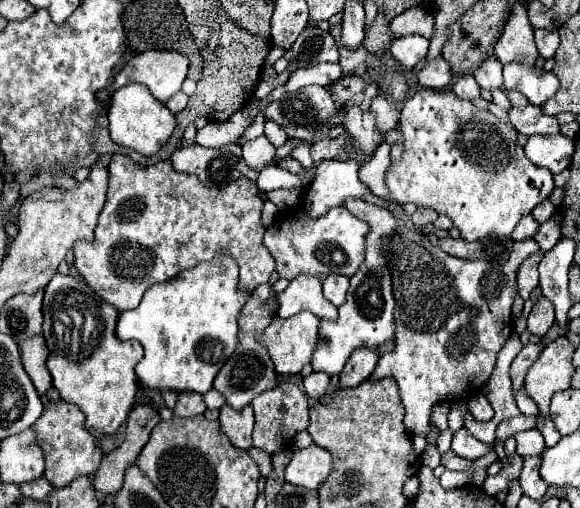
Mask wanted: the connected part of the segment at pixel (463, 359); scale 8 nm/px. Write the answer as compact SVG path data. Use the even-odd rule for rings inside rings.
M401 230L401 232L395 232L391 242L387 244L387 262L391 266L391 274L393 274L393 294L395 294L395 300L397 300L397 306L395 306L395 324L397 324L397 332L395 332L395 350L393 352L387 352L379 358L377 362L377 368L373 372L373 378L379 380L383 376L391 376L397 380L399 384L399 396L403 396L403 408L405 408L405 427L414 434L423 435L427 438L431 431L430 414L431 406L437 404L437 402L443 402L443 400L463 400L463 398L469 398L469 396L475 396L477 390L481 390L481 386L489 380L493 368L495 368L495 362L497 362L497 354L499 350L503 348L503 344L507 342L507 338L511 336L513 332L513 320L511 320L511 304L513 304L513 298L515 298L515 290L517 290L517 268L521 266L521 262L531 256L535 252L535 240L519 240L515 242L515 250L511 252L509 260L505 264L489 264L485 260L463 260L463 258L455 258L455 256L449 256L445 254L443 250L439 250L437 246L433 246L429 242L429 238L425 234L419 234L415 230Z

